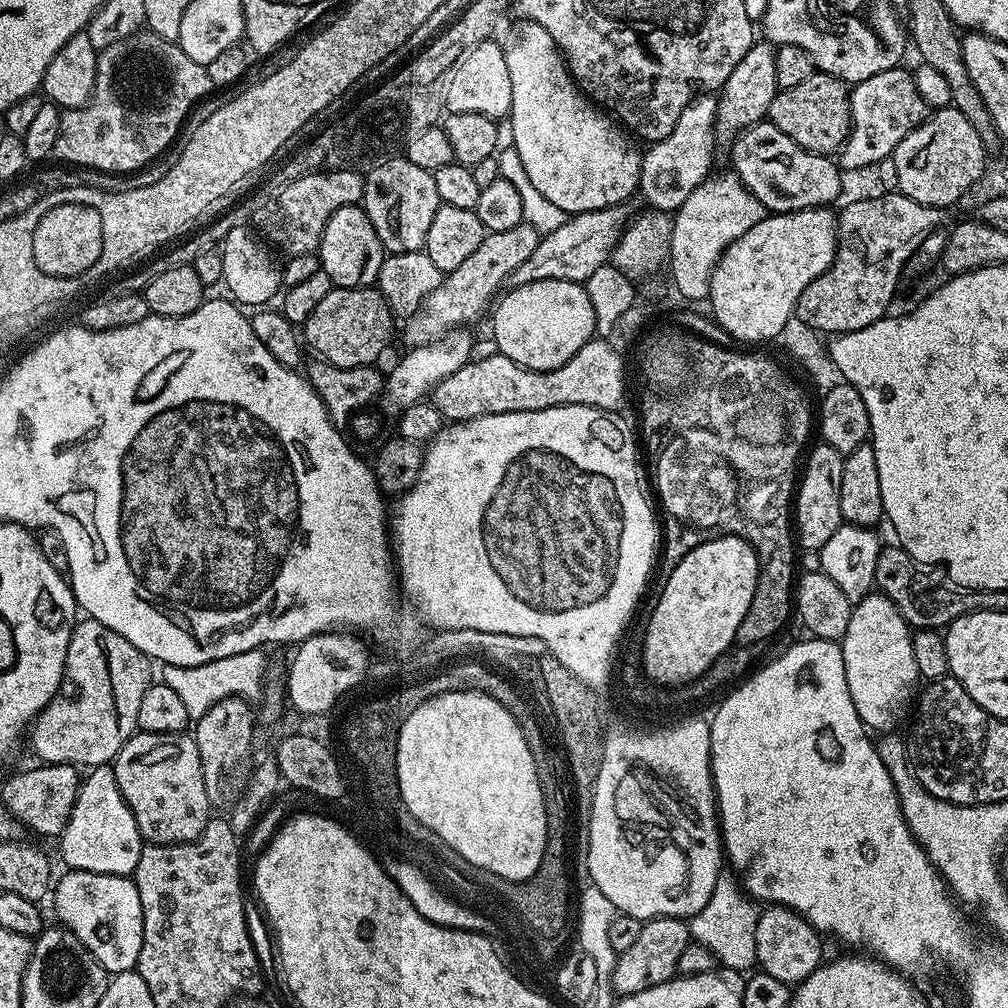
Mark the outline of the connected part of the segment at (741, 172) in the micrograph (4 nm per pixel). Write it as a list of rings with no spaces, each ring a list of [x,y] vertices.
[[[769,120],[760,121],[740,132],[730,148],[733,171],[769,213],[827,207],[838,199],[842,176],[839,165],[823,153],[806,151],[798,146]]]

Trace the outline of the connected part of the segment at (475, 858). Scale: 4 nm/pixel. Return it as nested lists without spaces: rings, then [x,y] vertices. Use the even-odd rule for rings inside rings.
[[[443,692],[417,706],[398,734],[396,780],[406,810],[466,862],[516,881],[527,881],[538,870],[548,822],[534,754],[510,710],[488,693]]]

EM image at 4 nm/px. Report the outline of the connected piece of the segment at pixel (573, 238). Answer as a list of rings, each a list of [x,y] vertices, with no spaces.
[[[629,203],[615,204],[600,211],[584,211],[571,215],[557,230],[545,233],[530,258],[526,258],[514,273],[508,276],[510,288],[528,285],[532,281],[574,281],[584,283],[598,267],[611,259],[611,252],[627,227],[632,213]]]

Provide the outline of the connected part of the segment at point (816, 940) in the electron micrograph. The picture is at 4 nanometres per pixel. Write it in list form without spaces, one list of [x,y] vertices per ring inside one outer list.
[[[780,905],[765,907],[755,926],[754,944],[759,969],[783,984],[795,986],[823,963],[821,935],[811,923],[791,908]]]

